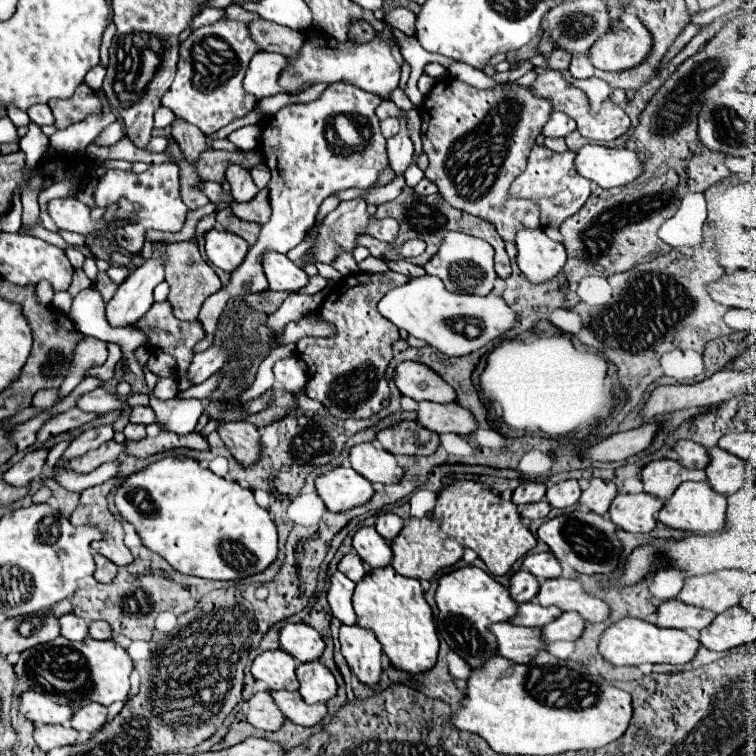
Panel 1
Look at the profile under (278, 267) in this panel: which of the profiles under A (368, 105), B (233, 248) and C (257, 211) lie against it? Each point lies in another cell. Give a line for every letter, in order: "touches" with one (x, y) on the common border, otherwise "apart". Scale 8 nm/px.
A: touches (261, 264)
B: apart
C: apart

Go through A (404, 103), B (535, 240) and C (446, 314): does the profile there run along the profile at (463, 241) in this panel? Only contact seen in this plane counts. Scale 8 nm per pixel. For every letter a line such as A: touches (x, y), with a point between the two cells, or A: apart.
A: apart
B: apart
C: touches (456, 292)

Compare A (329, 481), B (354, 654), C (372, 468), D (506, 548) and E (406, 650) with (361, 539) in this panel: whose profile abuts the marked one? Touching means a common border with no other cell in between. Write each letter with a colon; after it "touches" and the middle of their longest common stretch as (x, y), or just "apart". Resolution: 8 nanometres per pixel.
A: apart
B: apart
C: apart
D: touches (391, 551)
E: touches (379, 566)

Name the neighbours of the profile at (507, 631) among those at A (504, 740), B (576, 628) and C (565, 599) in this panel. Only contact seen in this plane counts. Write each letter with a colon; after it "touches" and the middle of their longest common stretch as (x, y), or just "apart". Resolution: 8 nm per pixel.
A: touches (517, 662)
B: touches (541, 638)
C: apart

